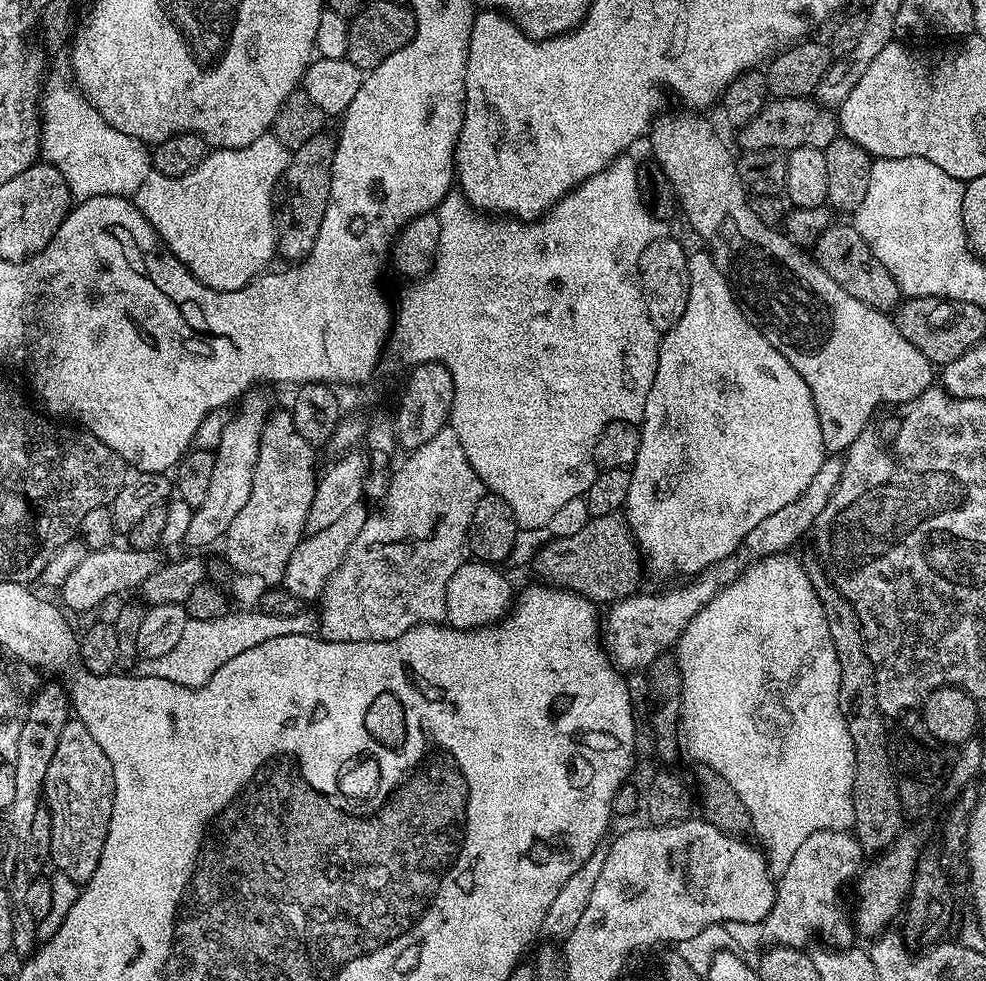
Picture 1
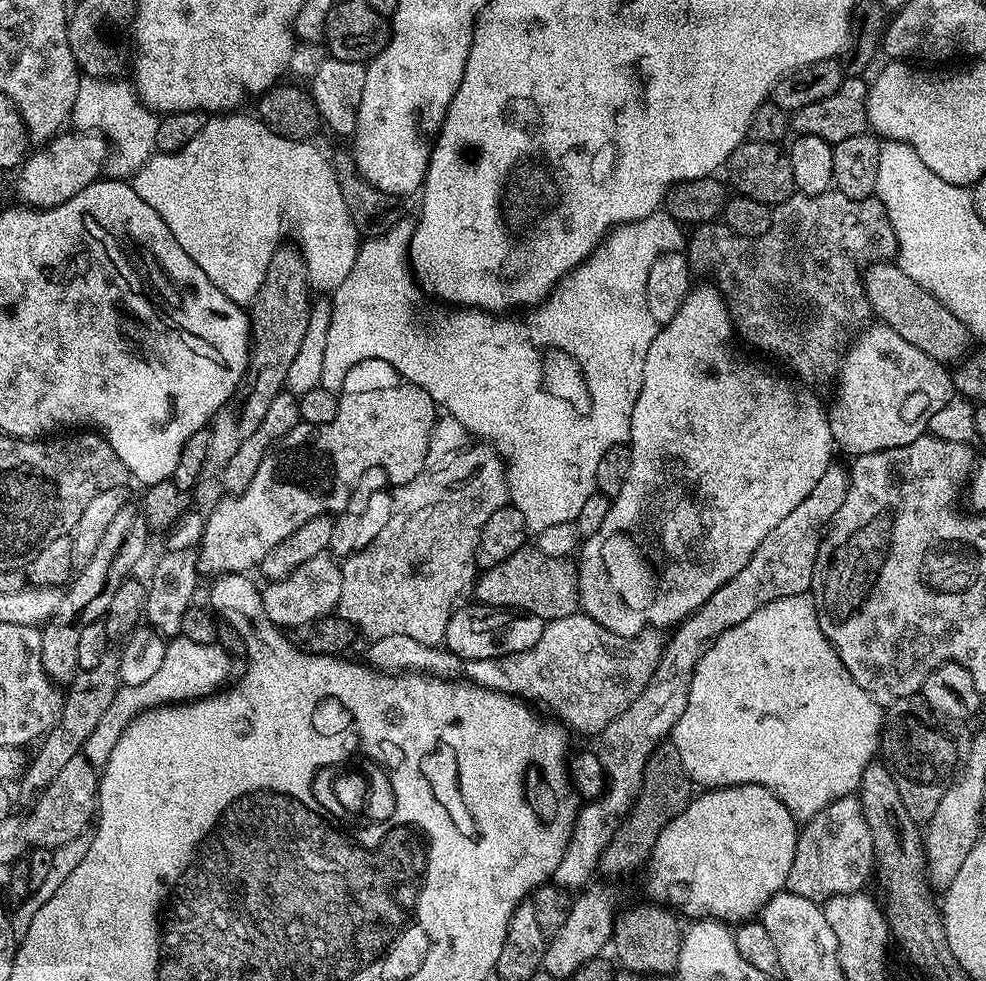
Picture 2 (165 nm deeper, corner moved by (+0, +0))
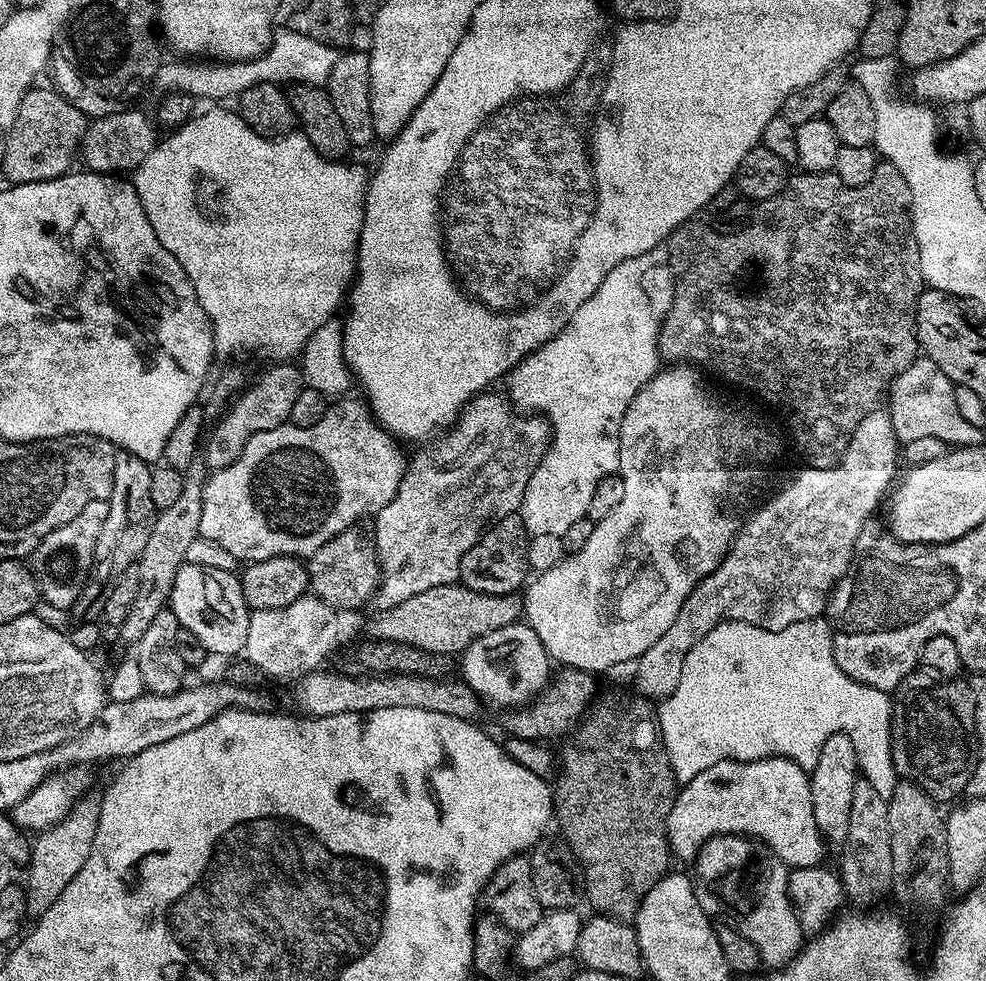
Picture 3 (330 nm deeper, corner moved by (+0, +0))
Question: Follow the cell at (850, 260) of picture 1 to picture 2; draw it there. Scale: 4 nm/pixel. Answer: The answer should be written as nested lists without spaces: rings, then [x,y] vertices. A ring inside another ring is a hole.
[[[869,264],[864,270],[864,289],[872,307],[872,316],[879,323],[890,326],[895,332],[902,334],[902,338],[906,338],[910,346],[918,346],[922,354],[945,366],[955,365],[969,355],[968,327],[958,318],[954,318],[954,314],[950,314],[950,310],[946,310],[946,306],[942,306],[942,302],[938,302],[934,294],[922,290],[922,286],[914,282],[914,278],[906,278],[899,264]]]

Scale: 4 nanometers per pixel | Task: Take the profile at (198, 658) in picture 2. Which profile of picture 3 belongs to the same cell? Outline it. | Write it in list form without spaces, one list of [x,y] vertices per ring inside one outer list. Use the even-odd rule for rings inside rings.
[[[91,795],[81,796],[66,814],[66,818],[62,818],[62,822],[47,828],[31,841],[32,854],[26,865],[29,917],[39,918],[51,906],[54,898],[58,898],[58,894],[62,894],[62,890],[66,890],[66,886],[74,882],[74,874],[78,874],[86,858],[90,858],[90,846],[94,846],[94,834],[98,830],[101,801],[99,795]]]

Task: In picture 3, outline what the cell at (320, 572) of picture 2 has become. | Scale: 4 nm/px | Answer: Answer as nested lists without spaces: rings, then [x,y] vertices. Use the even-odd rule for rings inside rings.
[[[311,594],[299,596],[290,606],[278,610],[255,610],[250,615],[242,656],[258,671],[276,680],[295,681],[317,671],[323,665],[320,663],[335,650],[340,640],[340,616],[337,609]]]

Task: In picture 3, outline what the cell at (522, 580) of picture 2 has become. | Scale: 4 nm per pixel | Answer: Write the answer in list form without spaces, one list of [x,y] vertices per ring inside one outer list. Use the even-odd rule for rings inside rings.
[[[462,583],[430,586],[398,606],[385,608],[368,624],[367,635],[373,640],[389,640],[416,647],[418,652],[433,652],[434,655],[452,656],[463,653],[482,634],[510,626],[521,619],[524,610],[523,599],[519,595],[495,596],[470,590]]]

